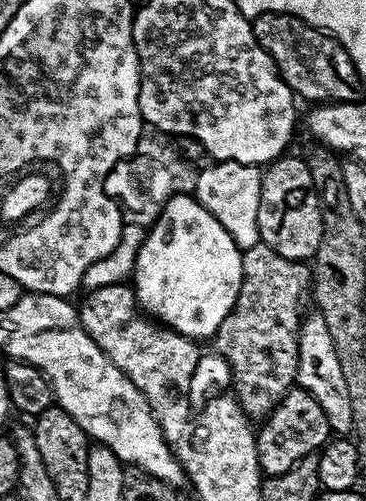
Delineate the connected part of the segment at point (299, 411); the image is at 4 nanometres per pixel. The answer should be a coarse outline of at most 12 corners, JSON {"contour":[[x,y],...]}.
{"contour":[[293,387],[256,434],[264,477],[330,440],[318,399]]}

